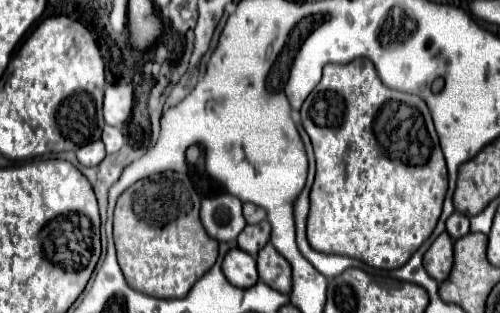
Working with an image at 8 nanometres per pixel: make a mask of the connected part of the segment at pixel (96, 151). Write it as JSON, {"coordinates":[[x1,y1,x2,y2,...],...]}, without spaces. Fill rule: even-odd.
{"coordinates":[[98,140,98,142,90,142,90,144,82,146,76,154,78,154,78,162,82,166,96,166,104,160,106,150,104,150,104,144]]}

